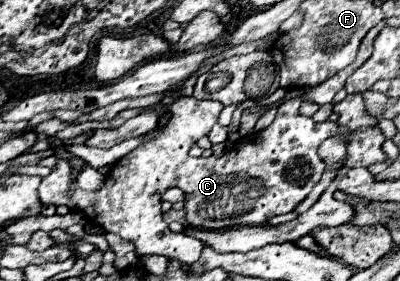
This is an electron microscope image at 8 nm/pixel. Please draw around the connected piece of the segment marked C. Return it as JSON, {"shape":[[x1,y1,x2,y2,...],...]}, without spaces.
{"shape":[[179,97,169,109,171,119,161,137,139,145,119,159,105,185,97,191,83,191,73,177,73,167,67,159,59,159,47,177,41,179,39,199,43,205,67,205,81,211,105,231,117,233,123,239,135,241,140,256,162,255,191,264,201,255,203,243,185,233,173,233,163,221,161,193,169,187,181,187,185,193,185,221,193,229,231,229,241,225,263,225,269,219,293,211,319,183,325,163,317,155,319,145,331,137,337,123,315,123,299,113,303,97,287,99,279,105,275,121,263,129,243,137,221,157,191,157,190,148,199,137,205,137,217,123,223,105,214,100]]}

